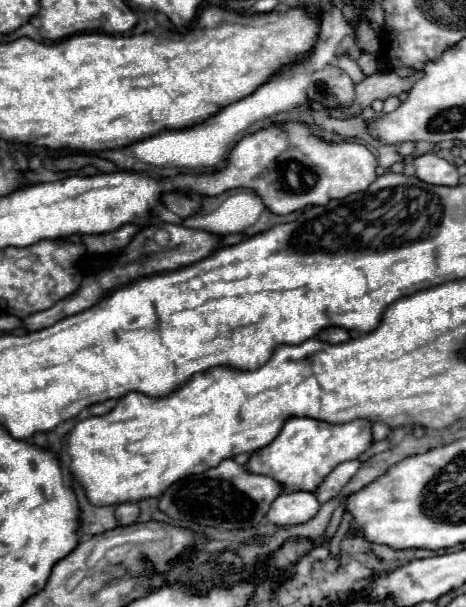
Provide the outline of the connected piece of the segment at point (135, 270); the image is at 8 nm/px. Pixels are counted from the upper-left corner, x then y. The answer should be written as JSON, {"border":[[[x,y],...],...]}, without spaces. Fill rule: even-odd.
{"border":[[[166,222],[164,224],[144,226],[134,236],[134,240],[128,244],[128,248],[124,250],[124,254],[120,256],[120,260],[116,260],[110,268],[100,270],[98,274],[86,276],[82,280],[82,284],[80,284],[78,290],[74,290],[70,296],[66,296],[60,302],[56,302],[52,308],[22,318],[22,326],[24,326],[26,332],[36,332],[36,330],[48,328],[48,326],[52,326],[54,322],[58,322],[58,320],[62,320],[66,316],[72,316],[72,314],[78,314],[78,312],[90,308],[104,294],[108,294],[112,288],[116,288],[120,284],[126,284],[126,282],[132,282],[136,278],[150,276],[150,274],[156,274],[156,272],[170,272],[170,270],[176,270],[176,268],[182,268],[182,266],[190,266],[190,264],[194,264],[194,262],[210,256],[218,248],[222,248],[222,236],[218,236],[214,232],[208,232],[208,230],[202,230],[202,228],[186,228],[182,224],[166,224]],[[162,226],[164,226],[164,232],[170,234],[170,240],[166,244],[158,244],[156,238],[154,238],[156,230],[162,228]]]}

